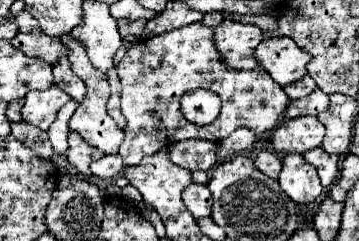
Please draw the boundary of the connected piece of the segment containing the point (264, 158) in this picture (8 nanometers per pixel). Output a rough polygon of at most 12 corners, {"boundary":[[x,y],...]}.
{"boundary":[[271,151],[259,153],[255,167],[267,177],[277,179],[281,157]]}

